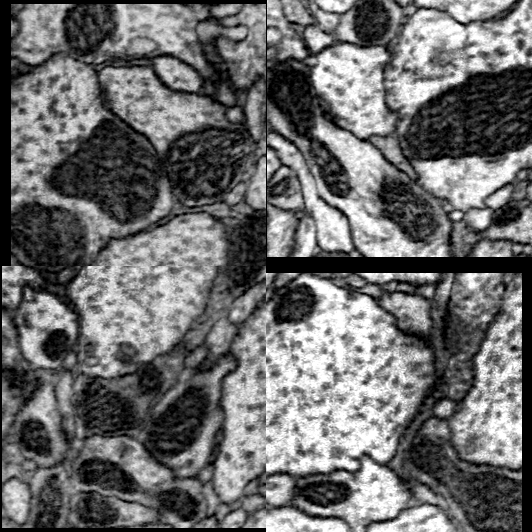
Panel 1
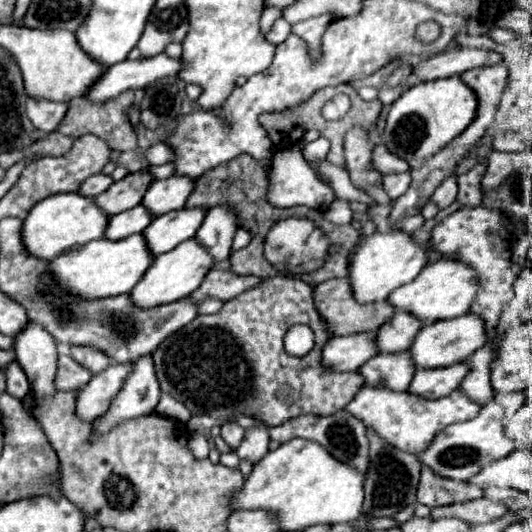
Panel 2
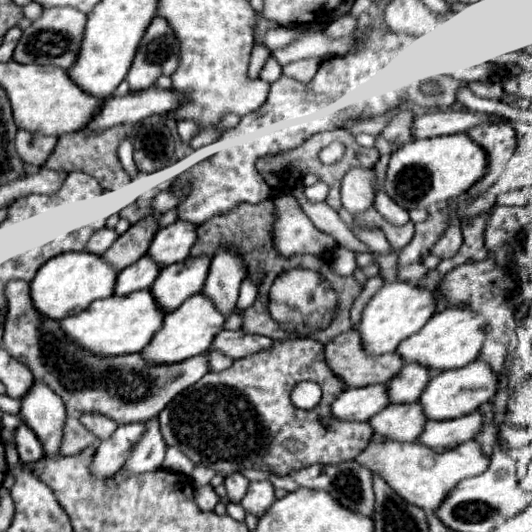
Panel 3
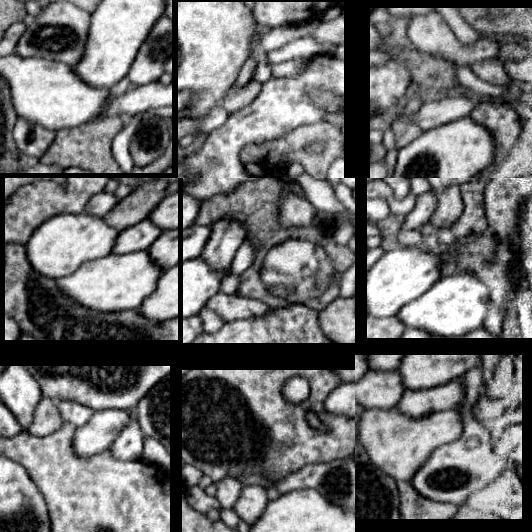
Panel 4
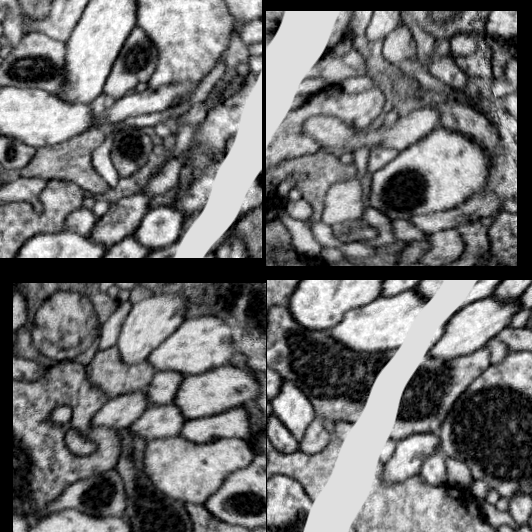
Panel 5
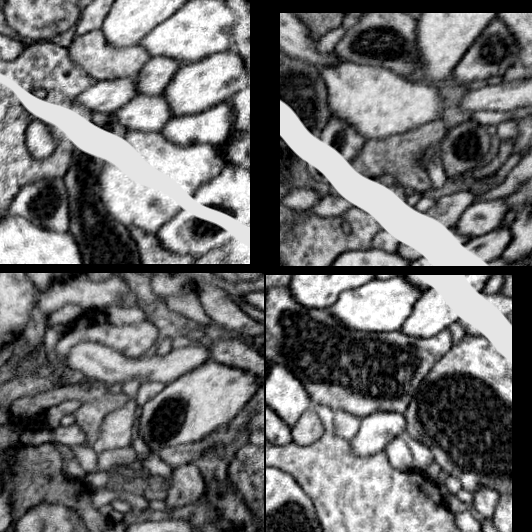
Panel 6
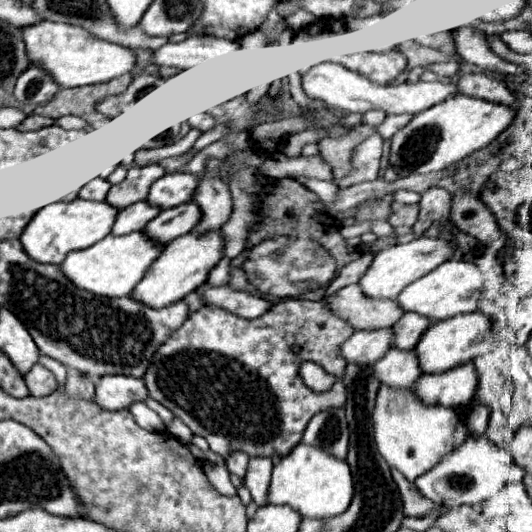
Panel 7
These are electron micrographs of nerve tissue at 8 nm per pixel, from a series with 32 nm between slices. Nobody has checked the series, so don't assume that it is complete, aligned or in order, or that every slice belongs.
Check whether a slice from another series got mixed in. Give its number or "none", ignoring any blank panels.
1

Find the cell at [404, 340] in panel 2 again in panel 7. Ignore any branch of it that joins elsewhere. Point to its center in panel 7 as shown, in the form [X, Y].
[407, 332]

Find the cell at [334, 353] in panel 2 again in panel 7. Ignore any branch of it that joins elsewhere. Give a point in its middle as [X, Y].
[370, 346]

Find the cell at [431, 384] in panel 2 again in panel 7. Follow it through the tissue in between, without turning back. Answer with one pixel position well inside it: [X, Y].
[457, 388]

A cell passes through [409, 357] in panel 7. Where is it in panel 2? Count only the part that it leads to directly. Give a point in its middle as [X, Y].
[393, 371]

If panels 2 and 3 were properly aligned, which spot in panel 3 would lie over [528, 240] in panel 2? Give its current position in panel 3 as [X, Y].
[531, 289]

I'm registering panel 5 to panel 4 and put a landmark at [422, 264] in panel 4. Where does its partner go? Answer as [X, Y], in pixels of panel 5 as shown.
[165, 312]

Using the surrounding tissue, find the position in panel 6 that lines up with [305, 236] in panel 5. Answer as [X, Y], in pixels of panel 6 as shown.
[74, 461]

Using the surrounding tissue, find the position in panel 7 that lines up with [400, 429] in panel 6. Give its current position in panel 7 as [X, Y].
[139, 392]

